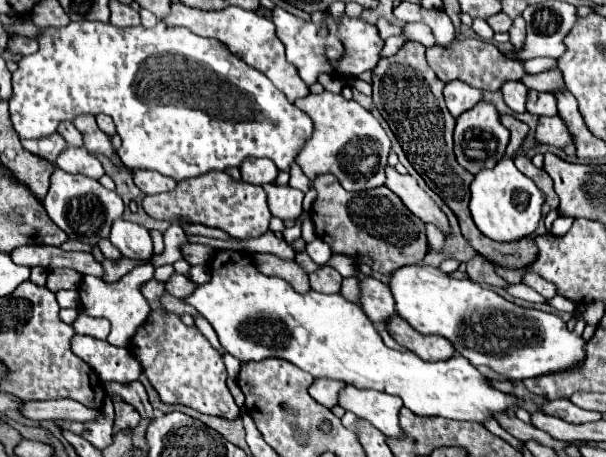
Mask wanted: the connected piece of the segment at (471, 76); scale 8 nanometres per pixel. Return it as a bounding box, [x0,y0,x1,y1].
[426,39,524,91]

